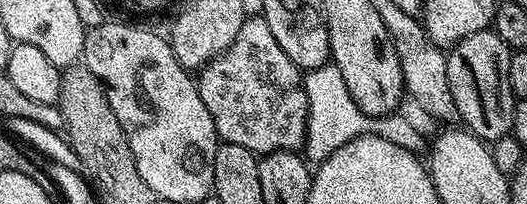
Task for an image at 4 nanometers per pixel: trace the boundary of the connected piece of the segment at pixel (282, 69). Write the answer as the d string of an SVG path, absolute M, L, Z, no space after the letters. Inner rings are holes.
M246 17L231 48L201 68L197 83L220 141L238 144L258 156L304 147L309 105L303 76L276 43L265 18Z

